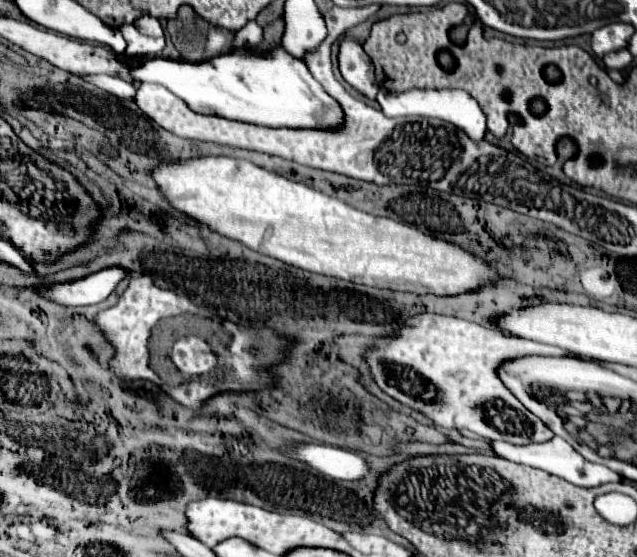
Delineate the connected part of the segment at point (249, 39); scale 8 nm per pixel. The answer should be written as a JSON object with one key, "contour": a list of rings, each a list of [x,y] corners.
{"contour":[[[256,21],[246,23],[246,27],[242,27],[236,33],[236,43],[234,47],[256,47],[262,41],[262,27]]]}

